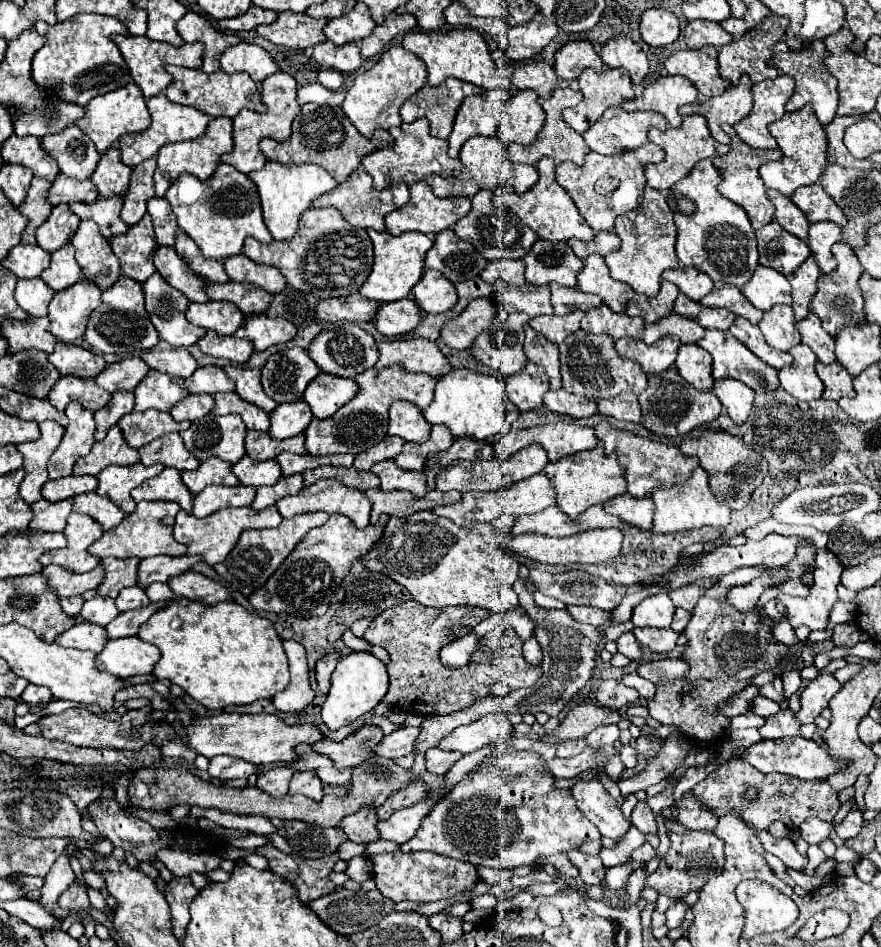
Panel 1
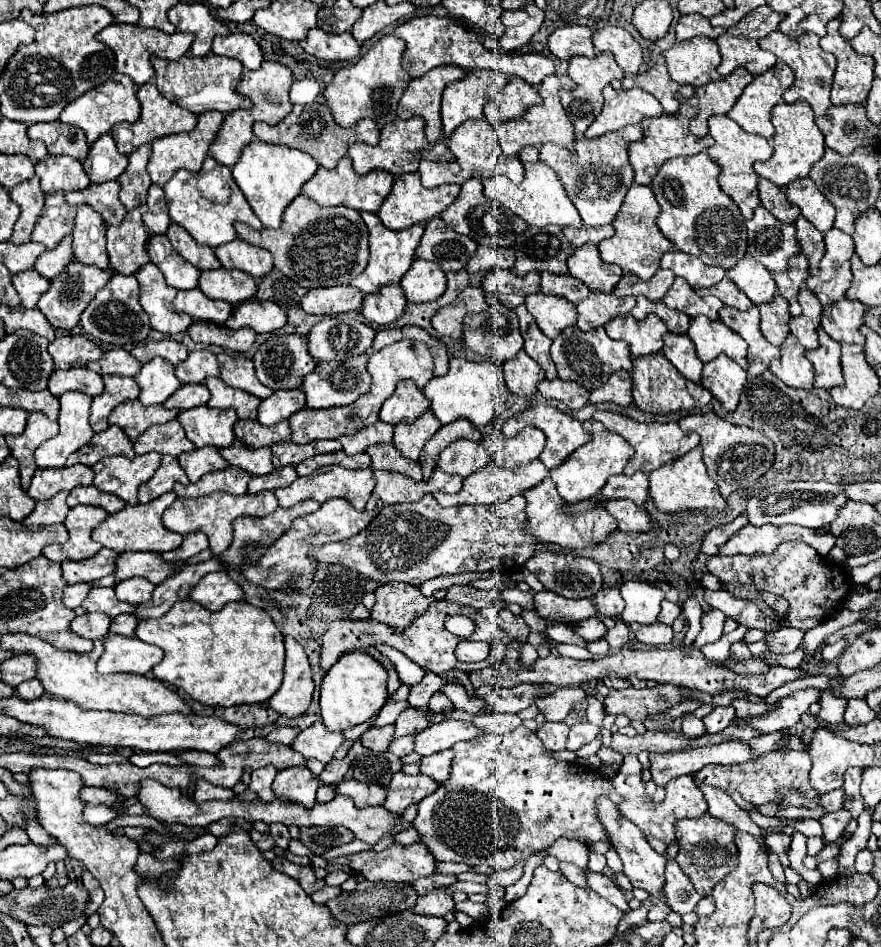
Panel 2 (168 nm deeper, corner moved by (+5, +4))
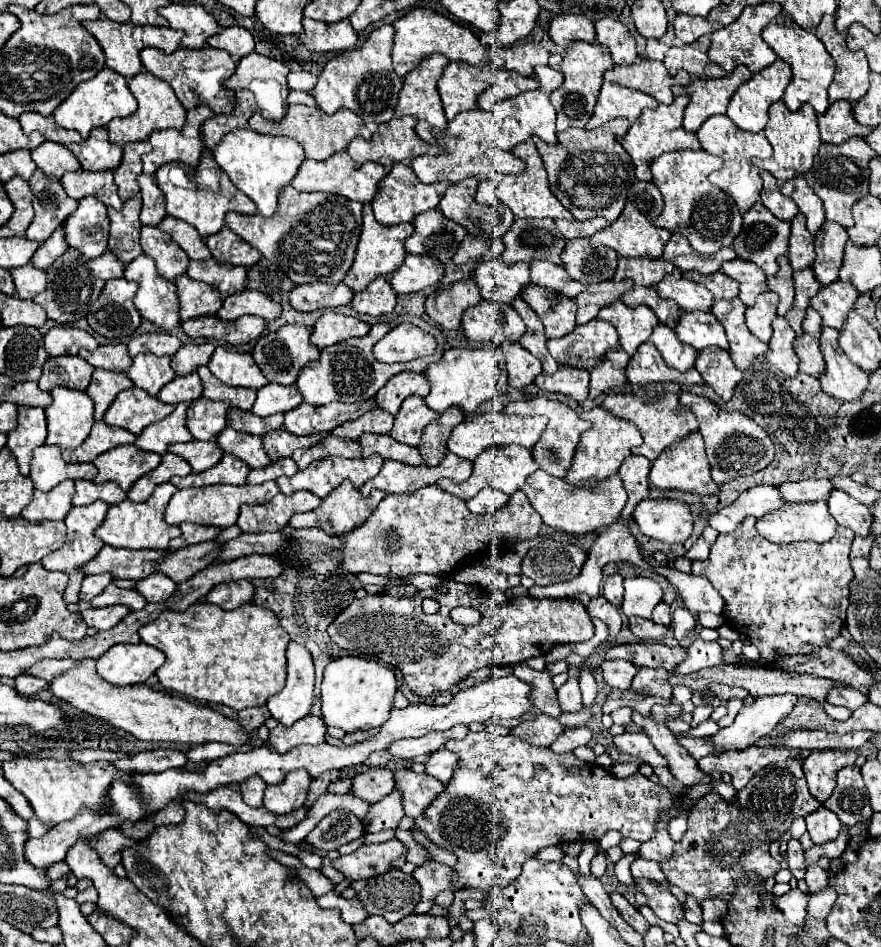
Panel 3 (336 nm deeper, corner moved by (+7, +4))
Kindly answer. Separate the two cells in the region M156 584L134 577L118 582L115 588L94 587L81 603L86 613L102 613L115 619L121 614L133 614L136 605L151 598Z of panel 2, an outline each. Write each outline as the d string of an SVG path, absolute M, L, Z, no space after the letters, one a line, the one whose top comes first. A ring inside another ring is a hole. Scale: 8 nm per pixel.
M134 577L118 582L114 588L117 599L132 605L147 602L151 598L156 584L148 582L147 579Z
M94 587L89 589L87 598L81 603L81 608L86 613L102 613L115 619L121 614L133 614L136 605L120 602L114 588Z

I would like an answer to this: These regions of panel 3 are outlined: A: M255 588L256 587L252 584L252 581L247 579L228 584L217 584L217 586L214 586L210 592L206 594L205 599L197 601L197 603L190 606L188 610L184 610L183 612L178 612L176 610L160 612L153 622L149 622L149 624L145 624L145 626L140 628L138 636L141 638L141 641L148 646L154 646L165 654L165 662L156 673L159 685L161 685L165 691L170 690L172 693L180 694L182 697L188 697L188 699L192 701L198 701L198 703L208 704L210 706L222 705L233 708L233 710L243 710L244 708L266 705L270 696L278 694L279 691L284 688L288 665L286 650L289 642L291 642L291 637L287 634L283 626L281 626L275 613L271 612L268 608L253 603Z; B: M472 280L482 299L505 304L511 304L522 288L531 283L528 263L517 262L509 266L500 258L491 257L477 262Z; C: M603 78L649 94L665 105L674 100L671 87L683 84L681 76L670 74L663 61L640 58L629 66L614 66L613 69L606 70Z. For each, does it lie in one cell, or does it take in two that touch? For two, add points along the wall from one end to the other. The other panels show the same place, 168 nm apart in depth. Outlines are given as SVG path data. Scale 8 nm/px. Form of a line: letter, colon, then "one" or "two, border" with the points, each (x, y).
A: two, border (203, 600), (215, 603), (224, 609), (233, 609), (252, 602)
B: one
C: one

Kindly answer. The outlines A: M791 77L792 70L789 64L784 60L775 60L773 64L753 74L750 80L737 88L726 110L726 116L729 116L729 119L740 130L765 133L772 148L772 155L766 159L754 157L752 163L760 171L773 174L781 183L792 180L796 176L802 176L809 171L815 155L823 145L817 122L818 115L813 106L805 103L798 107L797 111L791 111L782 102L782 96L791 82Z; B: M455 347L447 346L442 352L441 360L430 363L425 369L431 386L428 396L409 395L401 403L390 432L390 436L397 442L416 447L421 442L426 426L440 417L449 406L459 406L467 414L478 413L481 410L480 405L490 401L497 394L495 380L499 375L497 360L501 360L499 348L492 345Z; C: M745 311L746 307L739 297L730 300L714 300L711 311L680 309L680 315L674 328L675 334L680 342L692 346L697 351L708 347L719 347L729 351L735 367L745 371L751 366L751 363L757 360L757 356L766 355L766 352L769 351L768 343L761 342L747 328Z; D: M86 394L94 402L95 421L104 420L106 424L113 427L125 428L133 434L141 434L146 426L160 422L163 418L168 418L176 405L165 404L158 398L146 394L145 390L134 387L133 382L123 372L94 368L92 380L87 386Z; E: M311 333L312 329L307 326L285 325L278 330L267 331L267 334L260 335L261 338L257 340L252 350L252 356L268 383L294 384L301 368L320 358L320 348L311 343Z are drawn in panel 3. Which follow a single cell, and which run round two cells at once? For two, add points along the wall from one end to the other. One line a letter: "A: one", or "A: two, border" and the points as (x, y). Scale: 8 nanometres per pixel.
A: two, border (781, 100), (775, 101), (768, 108), (767, 121), (763, 130)
B: two, border (424, 397), (424, 402), (439, 415)
C: two, border (711, 311), (725, 332), (728, 350)
D: two, border (133, 387), (123, 389), (114, 398), (104, 412), (104, 419)
E: one

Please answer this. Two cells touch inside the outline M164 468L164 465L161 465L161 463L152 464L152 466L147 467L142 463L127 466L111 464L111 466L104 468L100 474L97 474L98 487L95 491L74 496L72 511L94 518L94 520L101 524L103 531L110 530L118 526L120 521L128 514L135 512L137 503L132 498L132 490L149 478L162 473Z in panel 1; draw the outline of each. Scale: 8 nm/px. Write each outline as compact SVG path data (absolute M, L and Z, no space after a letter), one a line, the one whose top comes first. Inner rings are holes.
M142 463L127 466L111 464L97 474L98 487L95 491L100 496L110 498L125 514L133 514L137 503L132 498L132 490L149 478L162 473L164 468L161 463L147 467Z
M96 491L74 496L72 511L94 518L101 524L103 531L118 526L127 516L115 502L107 496L100 496Z

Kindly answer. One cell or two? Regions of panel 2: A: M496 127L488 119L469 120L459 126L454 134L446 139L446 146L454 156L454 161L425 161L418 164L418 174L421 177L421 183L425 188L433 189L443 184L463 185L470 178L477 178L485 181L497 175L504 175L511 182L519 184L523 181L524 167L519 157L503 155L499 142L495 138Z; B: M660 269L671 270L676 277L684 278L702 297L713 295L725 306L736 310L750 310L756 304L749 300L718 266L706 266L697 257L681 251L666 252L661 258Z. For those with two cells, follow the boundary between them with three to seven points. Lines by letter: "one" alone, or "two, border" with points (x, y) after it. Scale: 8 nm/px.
A: one
B: two, border (725, 276), (717, 283), (698, 290)

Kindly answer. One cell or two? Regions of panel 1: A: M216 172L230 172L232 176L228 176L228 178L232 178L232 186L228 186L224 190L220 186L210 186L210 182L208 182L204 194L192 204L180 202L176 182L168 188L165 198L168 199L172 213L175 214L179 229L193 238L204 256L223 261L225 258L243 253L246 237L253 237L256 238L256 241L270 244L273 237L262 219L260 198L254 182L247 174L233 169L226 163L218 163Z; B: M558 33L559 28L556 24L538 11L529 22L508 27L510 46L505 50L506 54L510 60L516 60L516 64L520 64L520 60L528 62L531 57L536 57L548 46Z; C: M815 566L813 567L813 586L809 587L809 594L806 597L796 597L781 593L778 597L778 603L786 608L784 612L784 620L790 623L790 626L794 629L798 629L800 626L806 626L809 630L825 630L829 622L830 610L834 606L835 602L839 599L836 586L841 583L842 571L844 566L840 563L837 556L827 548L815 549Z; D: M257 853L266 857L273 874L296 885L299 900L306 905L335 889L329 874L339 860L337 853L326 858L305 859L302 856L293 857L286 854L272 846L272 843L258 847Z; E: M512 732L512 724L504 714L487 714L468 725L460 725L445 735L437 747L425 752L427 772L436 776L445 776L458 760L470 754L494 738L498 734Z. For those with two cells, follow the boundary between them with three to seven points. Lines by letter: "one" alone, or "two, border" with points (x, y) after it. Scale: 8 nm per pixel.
A: one
B: one
C: one
D: one
E: two, border (436, 747), (456, 750), (462, 755)

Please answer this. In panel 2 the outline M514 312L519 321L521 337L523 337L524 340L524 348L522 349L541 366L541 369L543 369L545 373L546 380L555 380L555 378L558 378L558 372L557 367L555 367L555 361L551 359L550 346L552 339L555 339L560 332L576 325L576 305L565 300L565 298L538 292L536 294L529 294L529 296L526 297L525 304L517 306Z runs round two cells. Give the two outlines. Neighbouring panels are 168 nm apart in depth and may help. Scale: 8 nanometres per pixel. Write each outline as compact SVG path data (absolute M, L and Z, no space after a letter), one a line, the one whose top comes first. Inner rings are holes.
M538 292L529 294L524 305L535 319L541 332L549 339L555 339L560 332L576 325L576 305L565 298Z
M525 305L517 306L514 312L519 321L521 337L524 340L524 348L522 349L541 366L546 380L555 380L558 378L558 372L555 361L551 359L550 355L552 339L541 332Z

